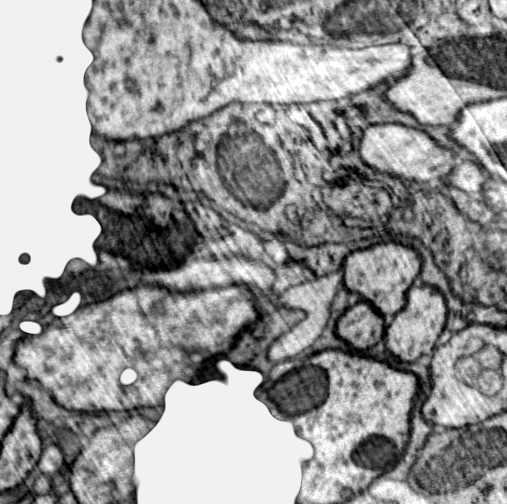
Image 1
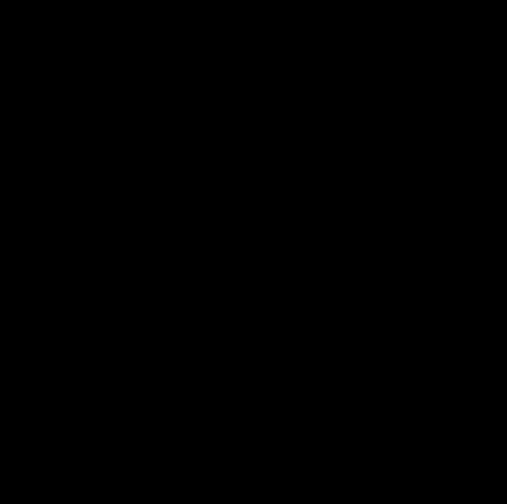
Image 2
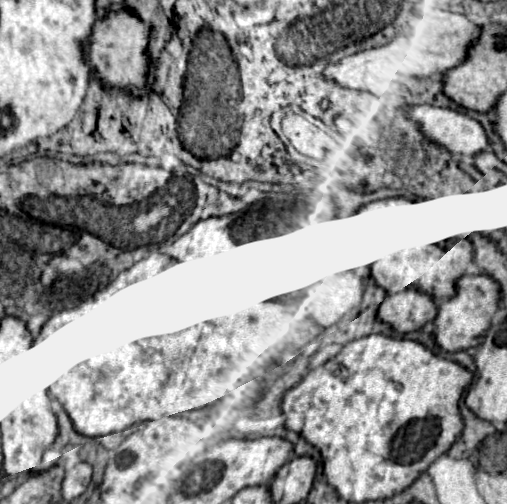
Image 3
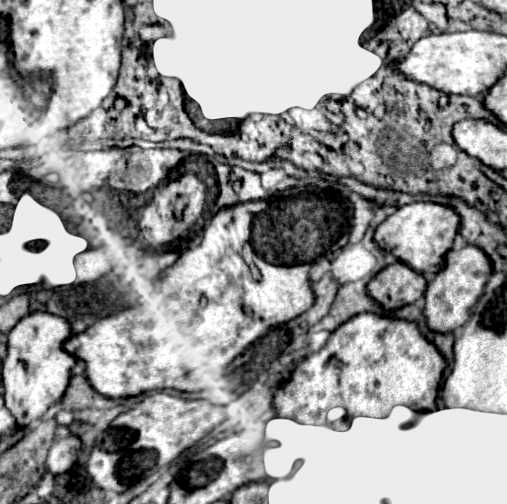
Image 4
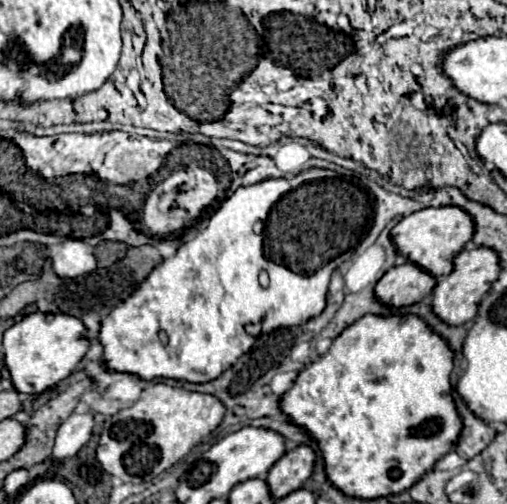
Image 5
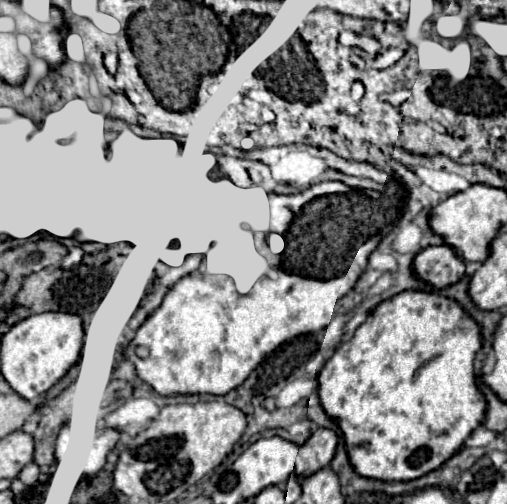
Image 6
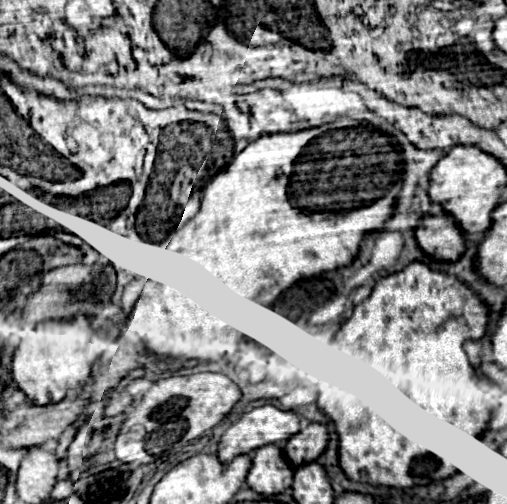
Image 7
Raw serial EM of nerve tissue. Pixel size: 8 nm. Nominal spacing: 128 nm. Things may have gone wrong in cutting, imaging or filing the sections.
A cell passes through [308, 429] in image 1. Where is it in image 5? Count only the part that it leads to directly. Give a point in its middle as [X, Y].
[378, 404]

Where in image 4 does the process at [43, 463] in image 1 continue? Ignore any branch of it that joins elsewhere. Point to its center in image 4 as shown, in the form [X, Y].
[64, 453]

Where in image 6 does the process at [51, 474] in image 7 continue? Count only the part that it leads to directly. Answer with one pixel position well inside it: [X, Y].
[9, 455]

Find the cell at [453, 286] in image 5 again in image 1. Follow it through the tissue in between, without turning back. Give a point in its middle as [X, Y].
[416, 330]

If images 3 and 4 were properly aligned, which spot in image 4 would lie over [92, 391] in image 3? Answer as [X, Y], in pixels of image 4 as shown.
[103, 362]

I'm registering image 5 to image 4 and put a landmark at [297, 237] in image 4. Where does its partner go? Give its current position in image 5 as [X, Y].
[303, 240]

